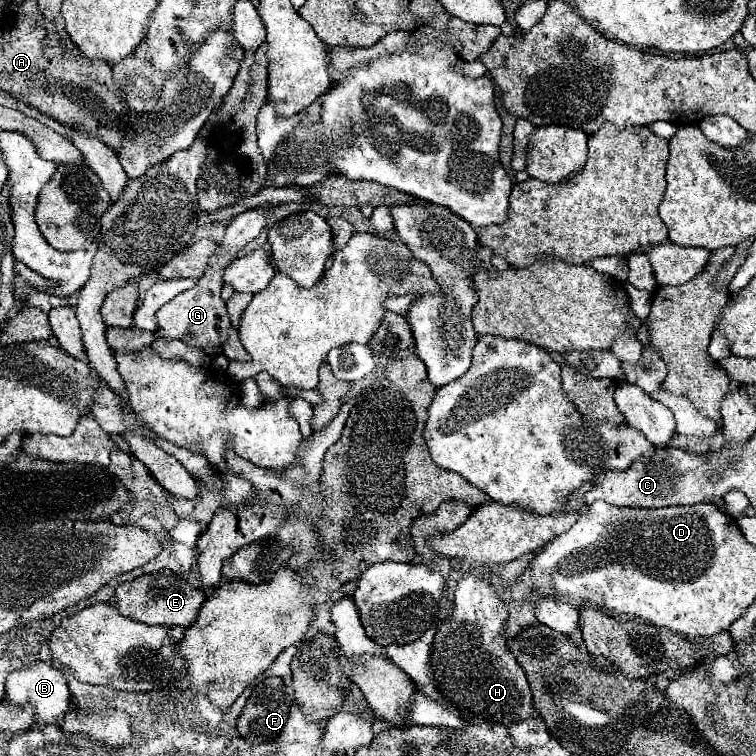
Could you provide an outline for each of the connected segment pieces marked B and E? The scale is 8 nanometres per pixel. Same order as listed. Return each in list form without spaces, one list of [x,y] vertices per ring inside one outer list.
[[[37,663],[23,671],[13,671],[7,675],[5,683],[5,701],[15,707],[33,707],[33,719],[37,725],[51,725],[63,717],[69,709],[71,693],[61,669],[55,669],[51,663]]]
[[[137,577],[133,581],[125,581],[121,583],[115,593],[119,591],[119,601],[117,603],[117,611],[123,617],[129,617],[133,621],[141,621],[145,625],[167,625],[167,627],[189,627],[195,623],[195,617],[203,605],[203,601],[207,599],[205,593],[201,589],[191,587],[187,581],[183,579],[155,579],[151,577]]]

